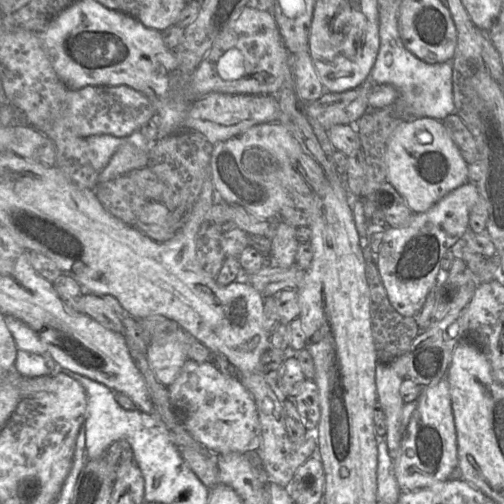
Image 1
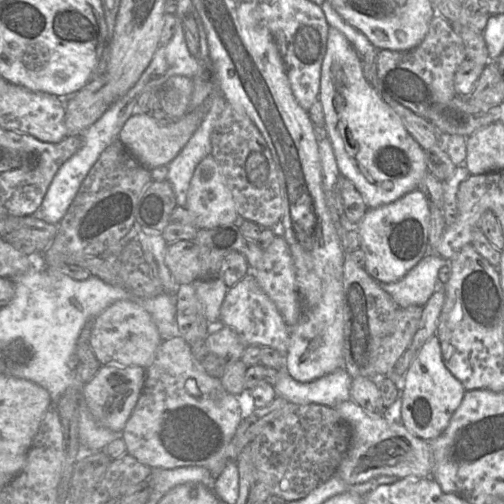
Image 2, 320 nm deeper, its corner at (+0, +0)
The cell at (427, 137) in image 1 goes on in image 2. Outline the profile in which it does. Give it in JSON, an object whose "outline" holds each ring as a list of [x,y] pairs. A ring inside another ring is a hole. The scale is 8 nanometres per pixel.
{"outline":[[[331,26],[321,65],[318,99],[322,103],[325,127],[339,173],[354,184],[368,208],[377,208],[394,202],[417,189],[427,171],[424,150],[406,131],[399,116],[365,80],[358,52],[338,29]]]}

